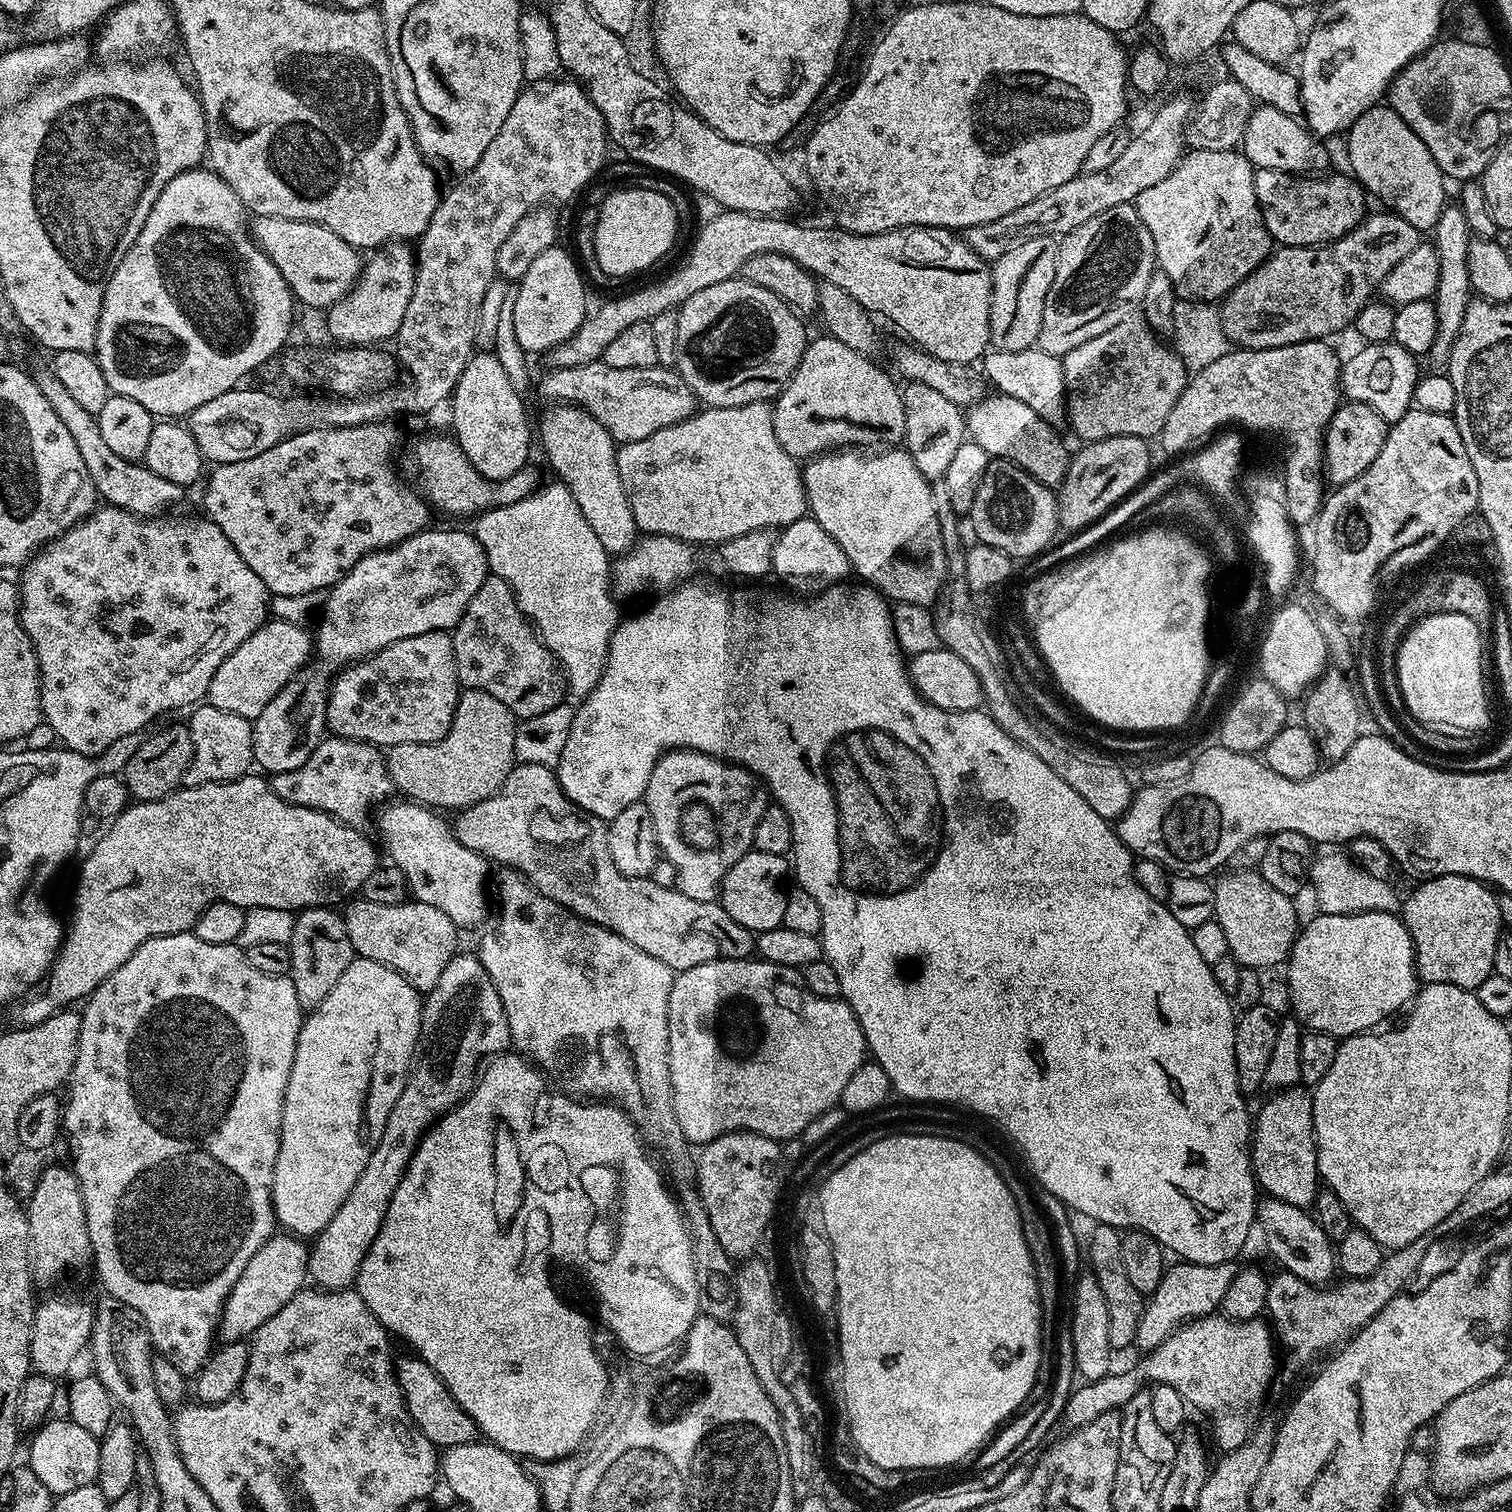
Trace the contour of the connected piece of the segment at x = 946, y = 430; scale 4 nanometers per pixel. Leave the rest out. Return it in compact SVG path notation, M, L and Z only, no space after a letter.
M922 382L905 383L902 388L904 409L906 410L906 430L903 443L906 445L910 458L922 470L929 482L943 481L946 469L966 439L966 416L962 408L950 402L933 388Z

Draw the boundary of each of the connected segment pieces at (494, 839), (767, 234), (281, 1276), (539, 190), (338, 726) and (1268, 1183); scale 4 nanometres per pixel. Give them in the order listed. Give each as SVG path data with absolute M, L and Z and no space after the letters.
M517 763L491 798L463 809L457 816L460 817L454 820L454 831L462 846L474 850L493 865L515 868L539 892L546 894L546 898L558 902L575 916L610 929L626 938L626 942L634 942L638 950L646 950L650 958L666 962L666 966L677 973L711 960L746 960L753 955L754 934L746 926L734 922L734 918L726 914L723 904L716 900L698 902L686 898L677 887L658 886L658 882L650 878L622 874L618 866L614 866L614 858L610 858L605 821L593 818L566 798L555 771L546 765Z
M748 212L719 213L713 220L708 220L700 228L688 257L681 268L673 270L669 276L648 284L645 288L636 288L617 300L608 300L600 309L589 311L582 326L566 342L554 346L546 353L547 367L569 368L597 363L603 357L606 346L622 334L622 330L635 324L646 324L658 314L679 309L698 290L706 286L718 286L718 282L733 279L743 269L746 261L763 252L773 252L789 256L798 266L802 266L816 277L846 290L850 297L877 317L885 316L900 332L905 332L907 339L922 351L929 352L943 362L958 362L975 365L990 348L990 302L992 301L992 269L989 261L982 259L955 231L947 228L895 228L889 232L859 236L846 232L839 226L832 228L807 228L804 224L795 224L792 218L778 216L751 216Z
M273 1234L260 1247L258 1254L246 1262L246 1270L242 1270L224 1303L218 1329L219 1339L223 1343L247 1341L258 1330L258 1326L262 1326L262 1322L274 1318L274 1314L278 1314L278 1310L282 1310L282 1306L286 1306L286 1302L290 1302L290 1298L294 1298L294 1294L305 1287L309 1279L309 1251L309 1245L301 1237L291 1234Z
M560 79L534 80L521 91L514 106L510 106L506 122L502 122L502 130L498 130L494 142L486 146L486 154L478 158L478 166L463 173L459 177L460 184L441 195L440 205L434 210L424 235L419 237L416 285L410 294L410 306L406 306L406 318L402 318L402 326L394 337L394 355L399 367L408 371L408 384L401 383L367 396L328 398L332 400L287 400L284 396L275 396L260 388L231 388L226 394L218 394L218 398L198 406L198 410L189 412L186 417L186 427L190 434L194 434L200 455L209 465L254 458L262 454L262 450L270 450L270 446L293 436L295 432L305 432L307 428L349 428L387 421L395 412L432 412L443 400L445 403L451 397L462 370L466 370L474 355L478 314L481 313L486 290L493 285L497 275L496 259L502 242L506 242L524 216L540 208L539 204L547 196L568 200L580 191L581 195L599 177L609 159L608 124L598 106L594 106L587 91L575 79Z
M431 632L430 634L422 634L414 638L402 638L398 642L394 642L390 646L386 646L380 652L372 655L376 659L374 662L374 700L358 700L358 710L360 712L335 712L329 711L327 714L327 727L331 729L337 736L346 736L349 740L361 740L367 744L377 746L391 746L394 744L429 744L430 742L438 742L446 734L446 730L450 730L450 722L452 715L456 709L456 697L460 695L462 689L460 680L456 676L456 663L454 662L454 646L452 645L452 637L448 632Z
M1297 1086L1281 1088L1269 1096L1272 1097L1261 1106L1260 1113L1254 1116L1250 1151L1256 1183L1267 1195L1282 1202L1290 1202L1290 1206L1311 1209L1315 1205L1318 1185L1321 1183L1311 1095L1303 1087Z

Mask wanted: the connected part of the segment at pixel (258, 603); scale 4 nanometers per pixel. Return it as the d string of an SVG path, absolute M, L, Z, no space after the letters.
M111 506L97 507L90 515L84 517L75 528L69 528L63 532L57 540L52 540L49 544L45 544L43 549L37 551L33 559L19 569L18 587L20 590L20 621L26 630L26 634L30 638L30 642L36 651L38 658L38 666L40 667L40 700L43 719L52 727L52 732L57 736L59 743L67 748L69 753L77 756L100 756L108 746L113 745L118 738L124 738L135 732L143 733L147 724L155 722L159 716L167 714L171 708L184 708L196 706L207 697L208 687L210 686L210 678L214 678L214 670L223 660L226 659L234 650L238 650L238 646L242 646L242 642L246 642L246 638L250 638L250 634L254 634L254 630L258 630L264 625L264 621L270 616L270 593L268 588L262 582L262 578L258 578L258 574L254 574L254 570L250 570L250 566L246 566L246 562L242 562L242 554L238 554L238 550L234 550L234 546L230 546L230 538L226 538L226 534L222 534L222 530L218 530L218 526L213 520L200 516L172 516L176 514L164 514L159 518L145 518L136 516L132 512L127 512L122 508L114 508Z

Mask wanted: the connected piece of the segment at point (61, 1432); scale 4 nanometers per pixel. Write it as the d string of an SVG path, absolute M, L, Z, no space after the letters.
M45 1422L35 1429L36 1441L28 1448L27 1467L32 1468L38 1474L38 1482L50 1489L53 1497L66 1494L70 1488L95 1484L98 1474L98 1450L100 1449L99 1439L82 1430L82 1426L71 1422Z

